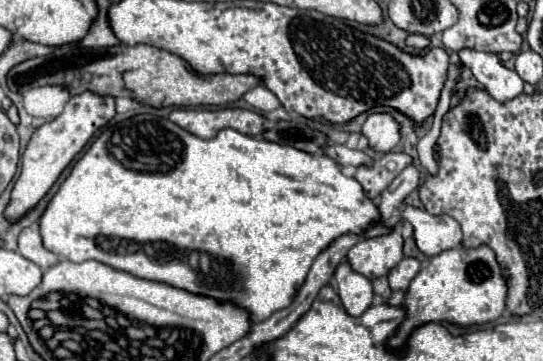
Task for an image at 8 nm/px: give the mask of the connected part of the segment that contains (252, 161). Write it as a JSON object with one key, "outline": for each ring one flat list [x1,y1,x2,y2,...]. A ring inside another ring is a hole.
{"outline":[[140,114,132,116,124,122,108,126,88,148,88,152,74,164,70,176,62,182,56,196,50,200,46,212,40,220,40,234,44,240,44,246,58,254,60,258,68,258,70,262,84,262,84,260,98,260,102,264,108,264,116,270,124,270,128,274,134,274,136,278,146,278,154,282,162,282,192,294,202,294,208,298,214,298,222,304,234,304,238,308,244,308,250,312,250,322,262,322,274,314,274,310,284,310,294,300,294,294,298,292,298,286,306,280,306,274,314,262,314,258,334,242,334,238,340,238,342,234,362,234,366,230,366,222,370,218,378,218,378,206,362,194,362,186,354,178,348,178,340,172,340,166,328,158,326,154,306,154,302,150,294,150,292,146,274,144,264,138,246,136,238,130,226,128,220,130,216,138,202,140,178,124,170,122,168,118,156,118,152,114]]}

